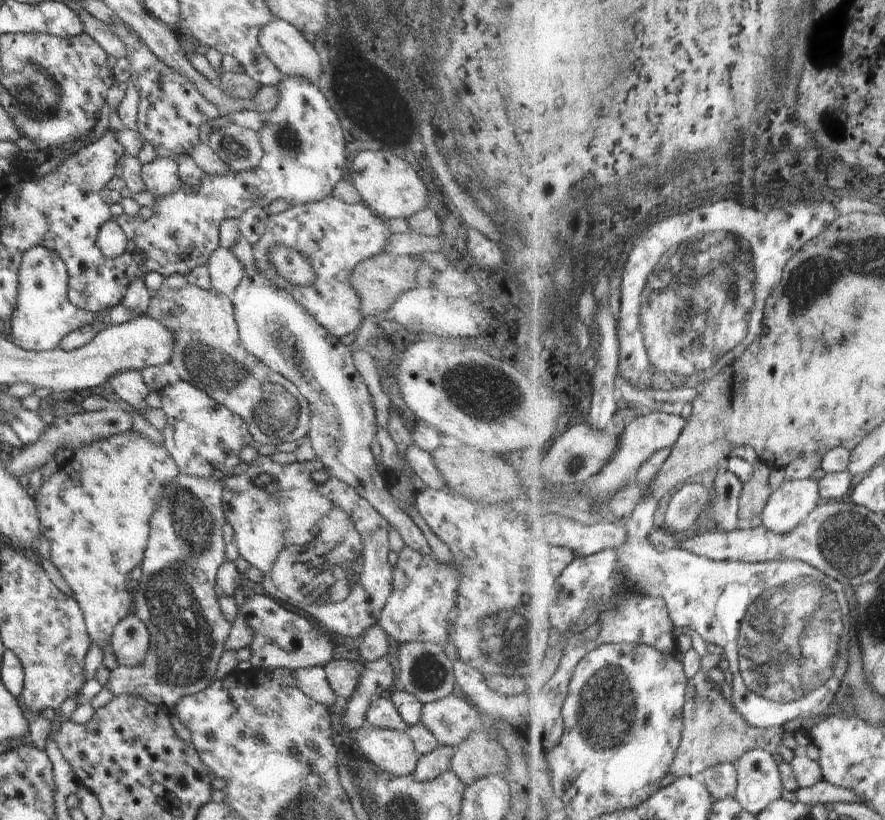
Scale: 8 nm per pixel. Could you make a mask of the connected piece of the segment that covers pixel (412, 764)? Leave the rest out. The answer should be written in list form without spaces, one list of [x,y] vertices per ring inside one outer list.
[[[366,720],[356,730],[356,734],[354,734],[354,738],[352,738],[350,744],[357,745],[358,750],[362,752],[362,756],[376,769],[380,769],[396,778],[410,777],[412,772],[414,772],[414,768],[416,768],[416,762],[420,758],[406,731],[391,731],[376,728],[368,724]]]

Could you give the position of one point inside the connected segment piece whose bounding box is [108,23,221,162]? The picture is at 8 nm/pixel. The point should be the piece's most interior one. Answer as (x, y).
(170, 112)

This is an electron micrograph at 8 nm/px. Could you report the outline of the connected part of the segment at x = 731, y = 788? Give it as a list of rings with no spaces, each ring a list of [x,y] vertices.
[[[722,763],[709,768],[703,774],[703,779],[709,786],[716,800],[735,796],[739,785],[739,774],[737,764]]]

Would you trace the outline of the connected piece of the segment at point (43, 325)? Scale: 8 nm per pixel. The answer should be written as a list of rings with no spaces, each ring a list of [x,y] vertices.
[[[32,247],[23,252],[18,271],[17,295],[11,314],[12,343],[27,351],[49,351],[59,346],[59,342],[72,330],[104,319],[110,325],[119,325],[138,317],[122,304],[102,313],[91,313],[76,308],[67,297],[68,275],[64,262],[46,247]]]

